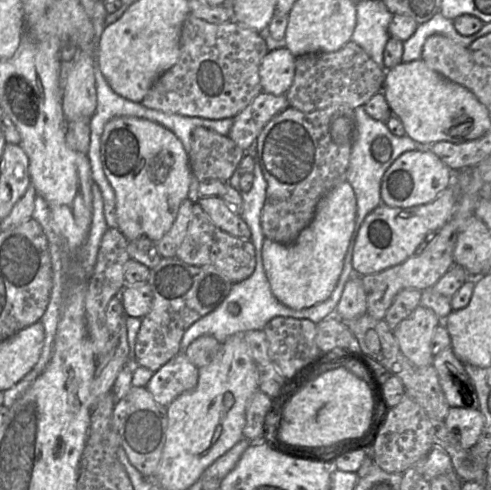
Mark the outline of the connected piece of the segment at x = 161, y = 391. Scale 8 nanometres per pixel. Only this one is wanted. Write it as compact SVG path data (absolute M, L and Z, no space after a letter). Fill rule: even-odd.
M180 352L154 373L146 388L154 400L167 407L180 394L194 389L199 368Z

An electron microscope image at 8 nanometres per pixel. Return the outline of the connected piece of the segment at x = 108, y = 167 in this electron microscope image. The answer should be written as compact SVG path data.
M117 117L107 122L101 136L100 155L104 173L115 193L118 229L128 241L147 237L159 241L174 223L178 209L187 199L192 171L189 154L181 141L165 127L137 117Z

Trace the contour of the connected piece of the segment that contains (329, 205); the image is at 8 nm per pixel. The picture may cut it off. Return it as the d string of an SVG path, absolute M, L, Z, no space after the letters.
M344 181L318 203L311 223L290 245L265 238L263 267L274 296L286 307L302 310L326 301L335 290L354 231L357 199L349 182Z

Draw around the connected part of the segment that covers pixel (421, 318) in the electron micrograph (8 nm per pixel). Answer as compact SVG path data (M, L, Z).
M420 305L393 330L401 351L413 364L432 365L431 341L441 323L431 309Z

